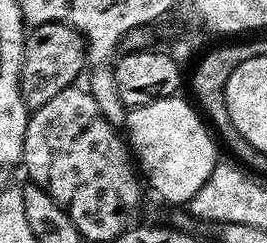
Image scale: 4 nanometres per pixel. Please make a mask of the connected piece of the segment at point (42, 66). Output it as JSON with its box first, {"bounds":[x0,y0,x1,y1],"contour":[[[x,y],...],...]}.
{"bounds":[21,22,85,111],"contour":[[[50,22],[30,27],[25,40],[25,65],[21,68],[21,96],[28,111],[41,109],[61,91],[80,81],[79,73],[85,70],[85,43],[78,34],[64,22]]]}

